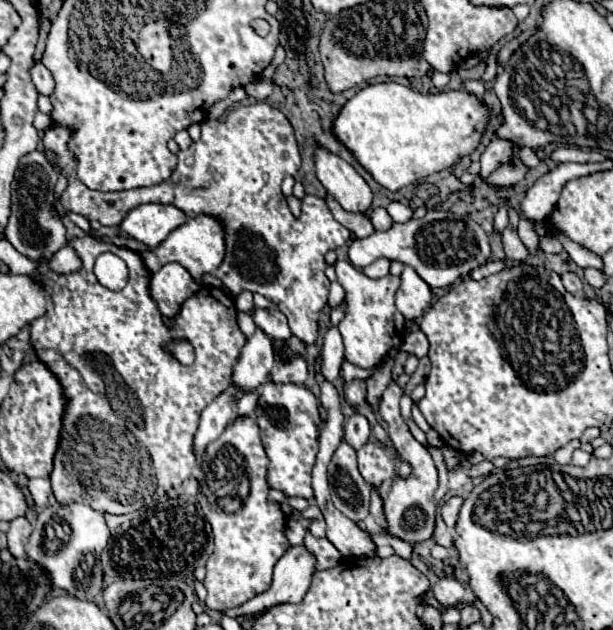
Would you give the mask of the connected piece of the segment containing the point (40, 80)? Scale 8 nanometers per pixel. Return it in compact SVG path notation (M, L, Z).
M41 62L33 64L33 68L31 68L31 80L33 80L33 84L35 84L37 94L45 94L45 96L51 96L51 94L53 94L53 90L55 90L55 80L53 80L51 72L49 72Z

